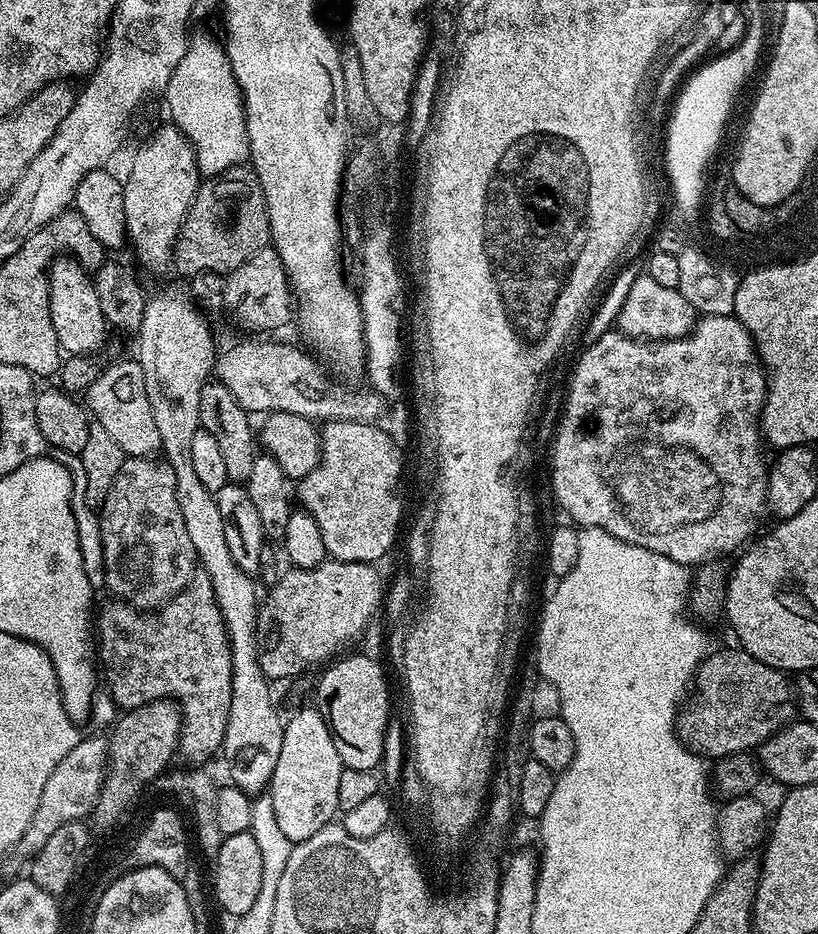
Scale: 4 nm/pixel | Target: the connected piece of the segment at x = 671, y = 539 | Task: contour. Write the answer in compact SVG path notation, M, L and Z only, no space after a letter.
M701 315L693 324L691 332L673 340L635 340L619 330L611 330L583 350L585 352L576 364L576 373L572 372L570 376L575 387L556 450L556 491L564 507L563 515L577 520L572 521L577 525L601 528L614 534L614 538L622 542L654 550L654 554L662 554L685 566L700 566L705 562L715 561L715 556L720 556L723 552L732 552L740 547L743 549L757 535L756 527L759 526L764 512L766 516L770 464L767 459L764 461L766 448L762 443L759 426L760 412L764 409L764 398L768 394L768 381L764 365L760 363L756 351L756 343L752 341L751 334L744 329L742 322L735 315Z

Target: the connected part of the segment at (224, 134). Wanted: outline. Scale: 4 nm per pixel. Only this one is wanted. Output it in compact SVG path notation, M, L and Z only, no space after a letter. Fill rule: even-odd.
M193 35L188 42L188 49L178 62L174 74L166 89L168 96L168 112L172 115L171 123L180 129L182 135L192 144L196 151L199 175L204 178L221 176L226 170L241 167L249 159L248 131L244 117L244 97L240 95L240 87L234 78L234 70L228 61L225 45L208 36Z

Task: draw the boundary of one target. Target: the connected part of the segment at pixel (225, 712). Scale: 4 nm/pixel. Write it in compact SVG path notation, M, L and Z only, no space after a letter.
M200 570L178 595L155 610L141 610L113 599L104 609L99 609L94 632L98 637L98 660L102 665L102 680L108 683L108 692L120 710L146 706L155 700L175 700L180 706L179 755L185 756L192 766L204 766L212 755L224 747L226 722L230 718L232 697L232 659L228 631L222 610L216 601L214 586L208 573Z

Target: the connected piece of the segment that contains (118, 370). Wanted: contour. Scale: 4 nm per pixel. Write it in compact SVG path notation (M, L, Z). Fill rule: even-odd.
M136 358L120 360L96 377L93 375L86 395L87 411L94 417L95 423L106 426L106 431L114 437L118 446L122 446L125 454L152 456L161 451L158 426L154 426L154 410L150 410L150 397L146 394L142 366Z

